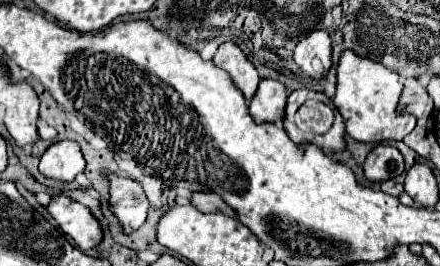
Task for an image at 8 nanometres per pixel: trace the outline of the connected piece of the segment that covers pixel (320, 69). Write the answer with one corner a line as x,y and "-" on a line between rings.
313,31
297,43
293,59
311,79
323,79
333,65
329,35
325,31

